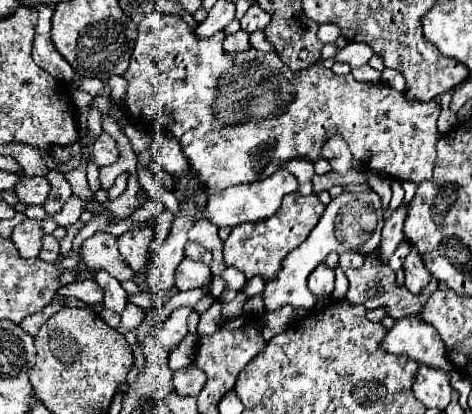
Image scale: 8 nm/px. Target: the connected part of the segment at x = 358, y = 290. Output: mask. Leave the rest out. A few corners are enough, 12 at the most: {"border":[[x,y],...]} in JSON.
{"border":[[366,255],[348,269],[348,303],[384,307],[392,319],[420,315],[428,285],[412,295],[388,263]]}

